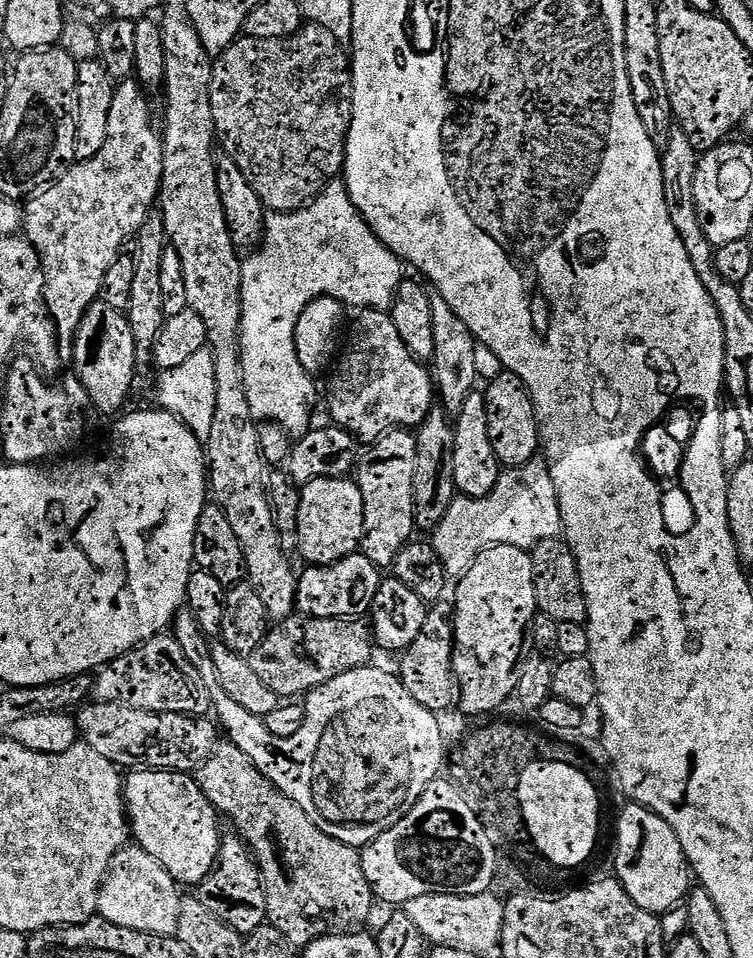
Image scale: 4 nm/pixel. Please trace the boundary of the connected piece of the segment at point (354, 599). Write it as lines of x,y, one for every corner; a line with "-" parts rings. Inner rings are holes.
363,554
344,556
333,564
318,564
305,567
305,572
299,573
296,582
296,607
295,611
302,616
313,616
314,618
351,618
363,616
371,609
374,598
380,589
382,579
381,569
377,568
370,558

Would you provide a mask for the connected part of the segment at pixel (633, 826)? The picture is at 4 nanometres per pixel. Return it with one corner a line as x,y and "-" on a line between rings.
635,802
625,803
616,820
616,872
615,879
647,912
665,914
676,903
689,895
690,865
678,834
657,812
643,808

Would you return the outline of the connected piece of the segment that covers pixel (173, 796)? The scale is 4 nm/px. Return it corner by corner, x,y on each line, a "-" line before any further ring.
159,770
129,771
124,780
124,802
135,843
144,848
146,854
154,854
154,858
158,858
158,862
162,862
162,866
170,870
170,874
177,882
184,886
192,883
195,885
212,873
214,861
220,854
221,817
189,773

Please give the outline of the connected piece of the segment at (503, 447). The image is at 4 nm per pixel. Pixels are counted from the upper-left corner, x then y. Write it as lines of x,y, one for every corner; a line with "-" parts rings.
507,370
493,375
484,392
484,405
488,408
490,442
501,465
509,469
519,468
541,451
540,426
536,422
536,408
532,405
532,396
522,382
522,378
518,378
513,372

